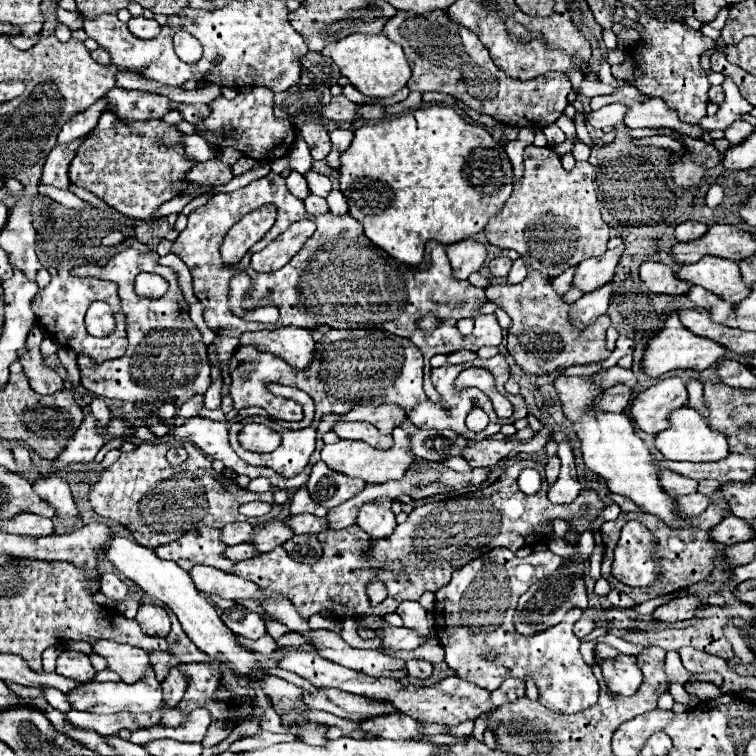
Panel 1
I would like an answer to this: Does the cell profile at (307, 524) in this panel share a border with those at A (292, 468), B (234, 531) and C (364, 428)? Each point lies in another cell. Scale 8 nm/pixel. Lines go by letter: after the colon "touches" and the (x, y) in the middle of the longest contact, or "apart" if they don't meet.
A: apart
B: apart
C: apart

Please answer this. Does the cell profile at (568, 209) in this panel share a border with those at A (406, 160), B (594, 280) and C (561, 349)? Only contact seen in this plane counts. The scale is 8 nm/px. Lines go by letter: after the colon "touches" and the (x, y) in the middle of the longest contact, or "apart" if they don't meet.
A: touches (501, 206)
B: touches (591, 257)
C: touches (540, 273)

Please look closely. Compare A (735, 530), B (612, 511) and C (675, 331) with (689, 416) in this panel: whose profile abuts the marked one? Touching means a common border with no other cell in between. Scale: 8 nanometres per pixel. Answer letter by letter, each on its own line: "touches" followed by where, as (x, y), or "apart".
A: apart
B: apart
C: apart

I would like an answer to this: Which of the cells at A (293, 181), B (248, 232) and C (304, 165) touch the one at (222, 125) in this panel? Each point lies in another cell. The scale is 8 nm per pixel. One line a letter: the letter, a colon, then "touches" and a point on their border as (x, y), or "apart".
A: apart
B: apart
C: touches (291, 145)

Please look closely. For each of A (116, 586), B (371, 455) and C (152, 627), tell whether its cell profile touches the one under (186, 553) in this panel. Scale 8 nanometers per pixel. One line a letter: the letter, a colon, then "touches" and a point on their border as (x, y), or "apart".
A: apart
B: apart
C: apart

